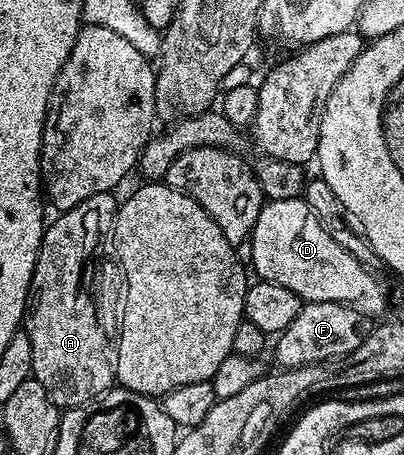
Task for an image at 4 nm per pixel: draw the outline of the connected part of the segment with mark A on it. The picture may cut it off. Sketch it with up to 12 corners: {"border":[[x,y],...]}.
{"border":[[85,197],[43,229],[25,330],[34,379],[61,409],[106,395],[102,339],[79,297]]}

